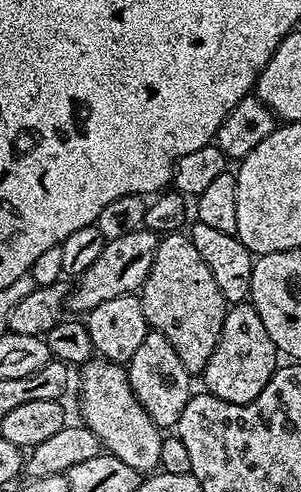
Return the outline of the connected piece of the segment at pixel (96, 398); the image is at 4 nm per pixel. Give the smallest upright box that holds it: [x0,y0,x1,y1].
[80,357,162,473]

